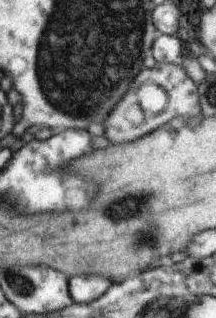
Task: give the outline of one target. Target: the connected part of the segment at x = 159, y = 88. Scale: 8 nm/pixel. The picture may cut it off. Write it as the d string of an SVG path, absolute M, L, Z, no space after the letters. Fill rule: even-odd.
M180 63L155 64L152 68L143 67L143 70L136 74L123 96L110 113L106 114L103 119L103 134L113 144L131 142L179 115L192 117L199 114L197 86L185 75Z

